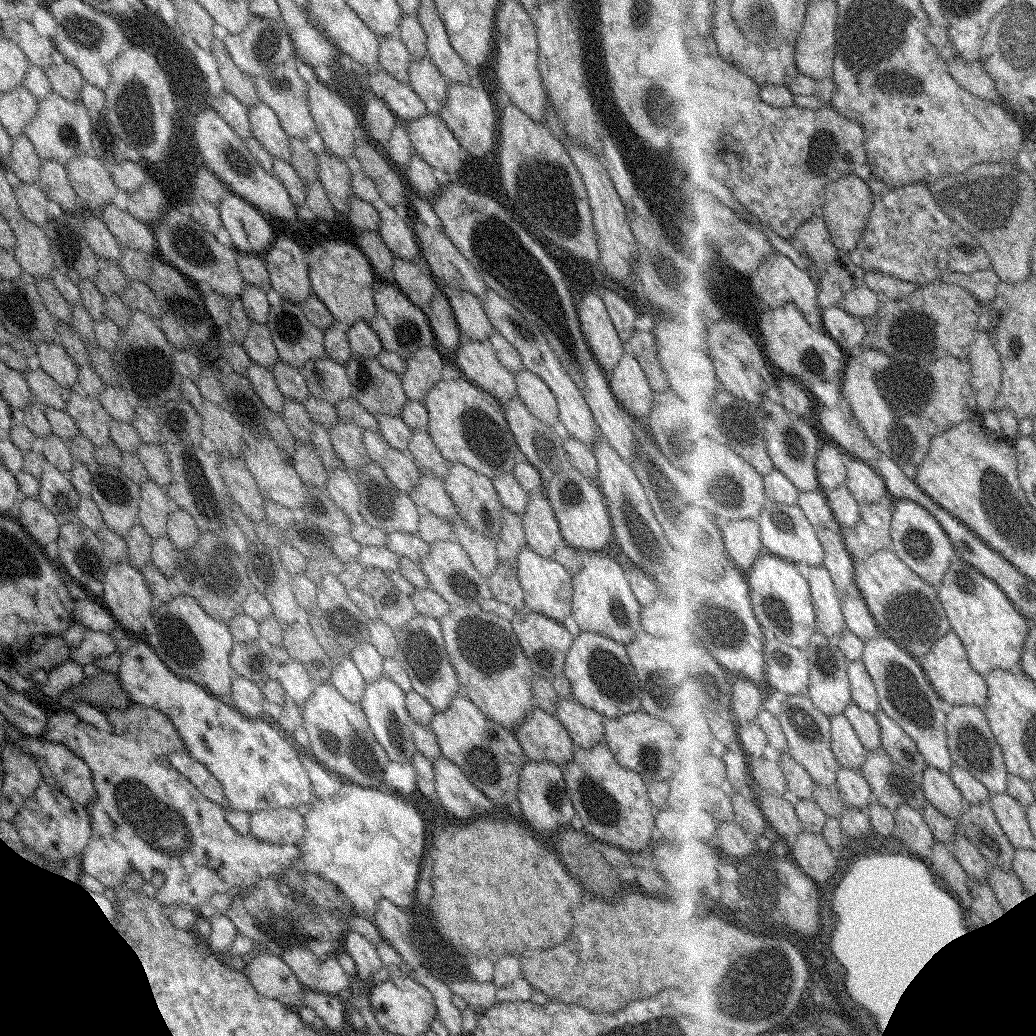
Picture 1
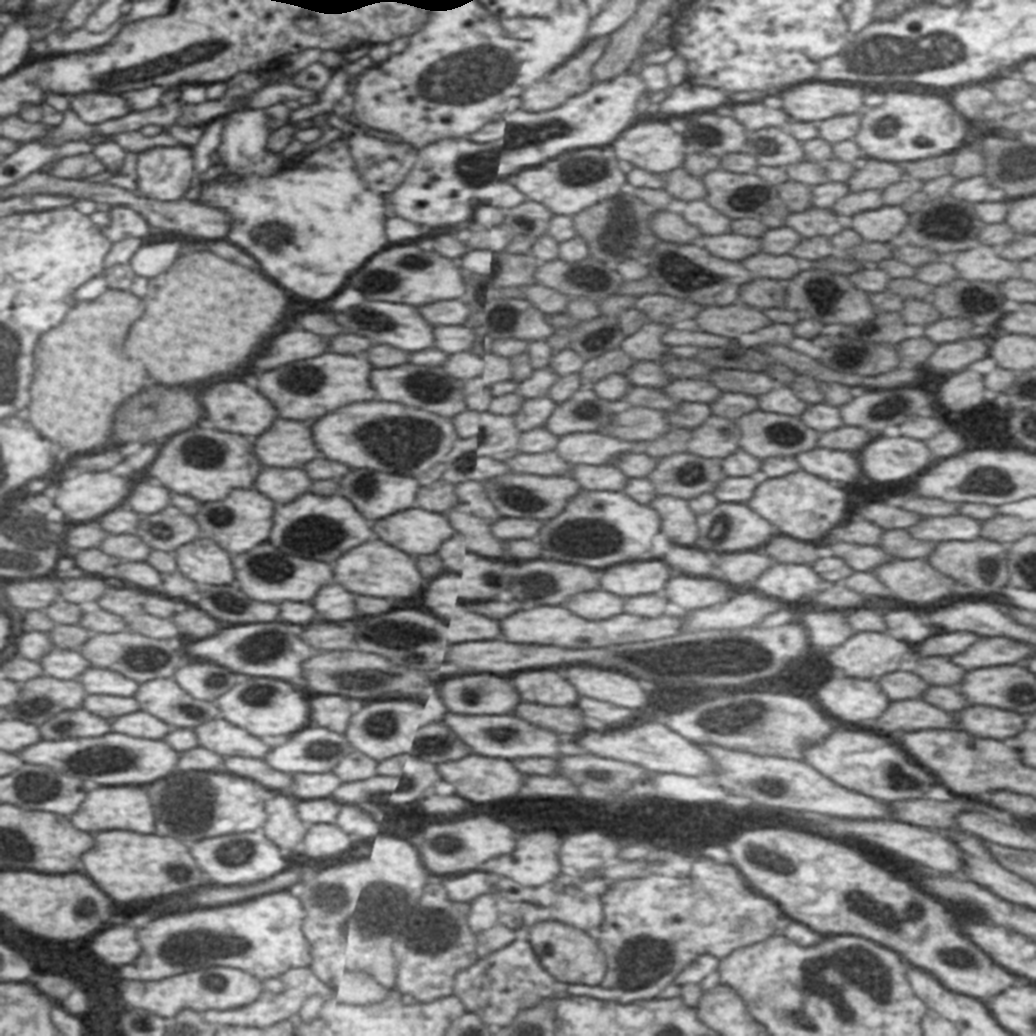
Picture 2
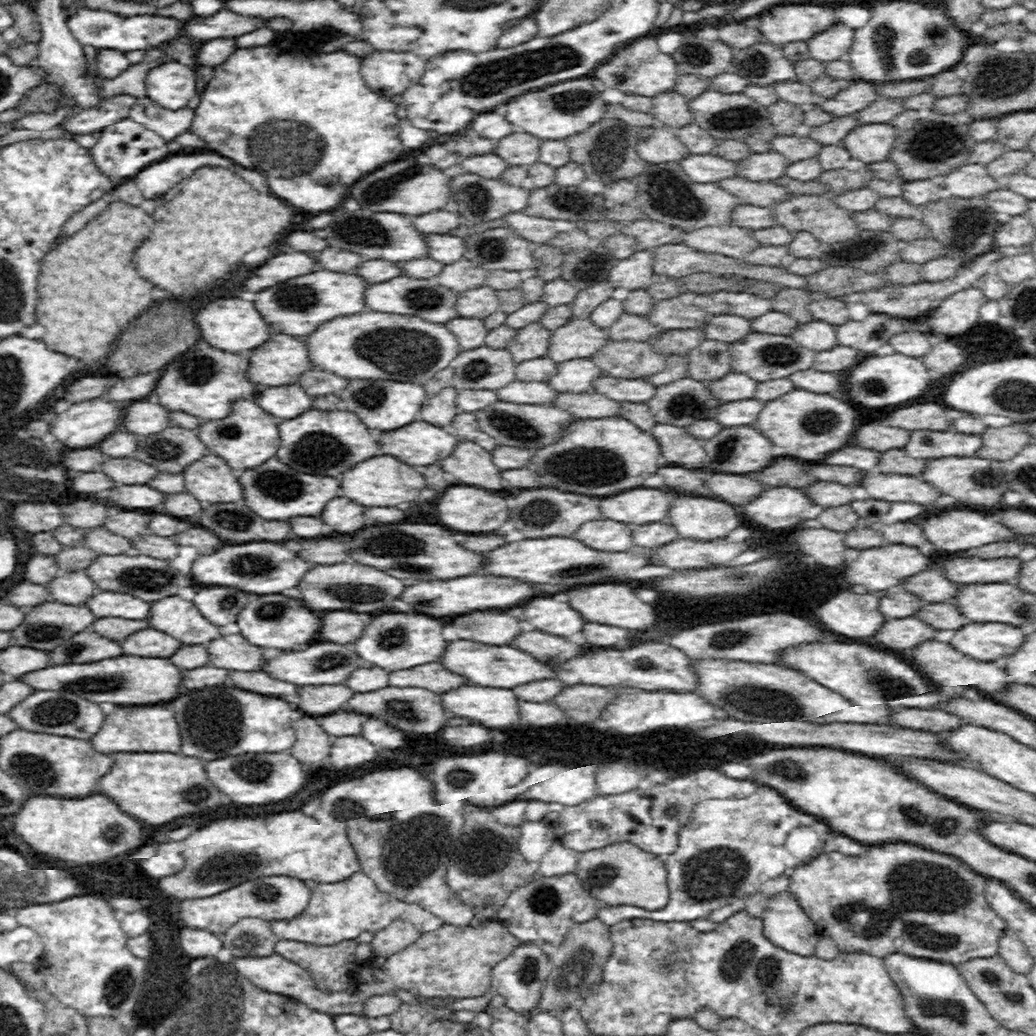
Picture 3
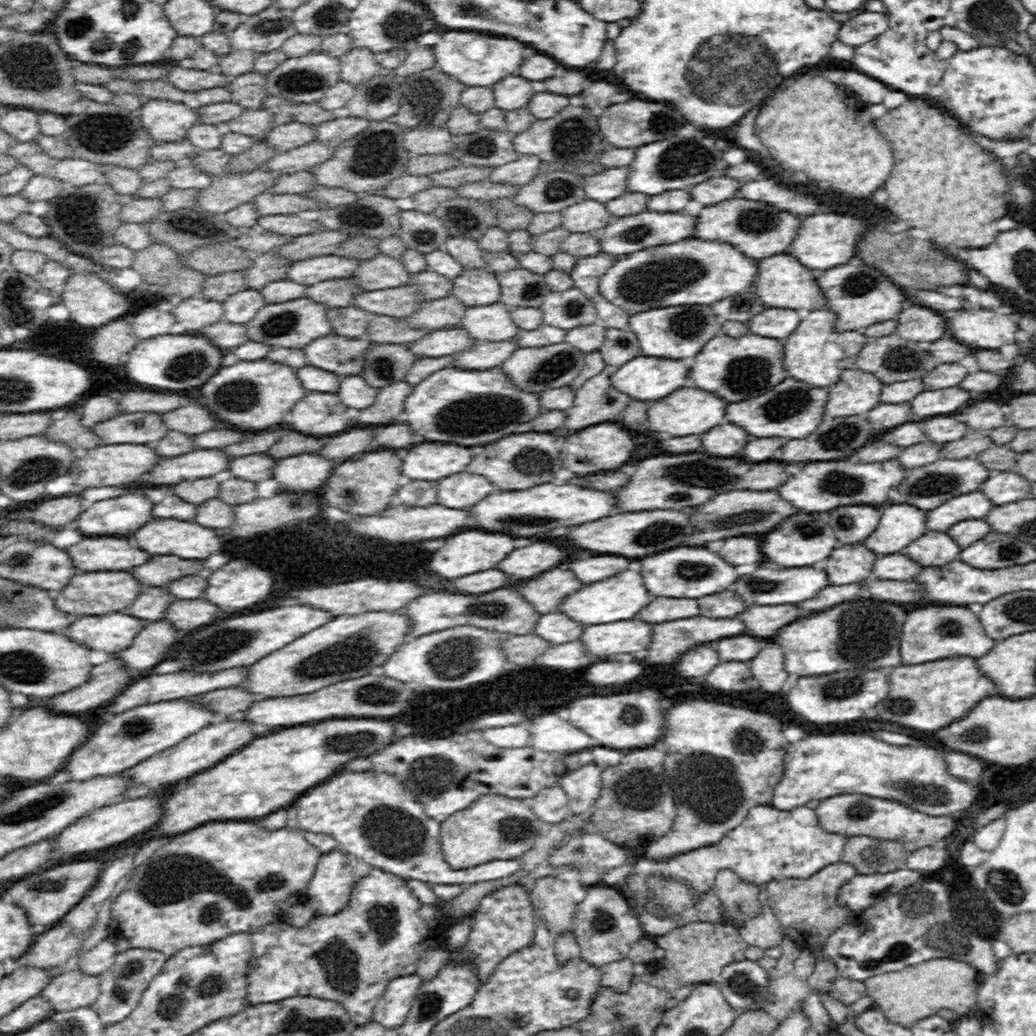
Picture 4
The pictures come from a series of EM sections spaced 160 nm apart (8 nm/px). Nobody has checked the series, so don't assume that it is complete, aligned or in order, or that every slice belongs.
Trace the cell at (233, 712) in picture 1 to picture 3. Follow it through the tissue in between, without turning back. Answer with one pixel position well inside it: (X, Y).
(455, 88)

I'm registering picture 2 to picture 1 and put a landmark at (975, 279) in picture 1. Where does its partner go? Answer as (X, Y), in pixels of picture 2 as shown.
(446, 1026)

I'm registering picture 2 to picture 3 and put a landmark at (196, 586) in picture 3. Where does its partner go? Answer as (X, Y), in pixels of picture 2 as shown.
(168, 664)

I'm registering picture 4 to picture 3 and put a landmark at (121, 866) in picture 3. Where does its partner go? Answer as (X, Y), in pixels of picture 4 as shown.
(989, 775)

